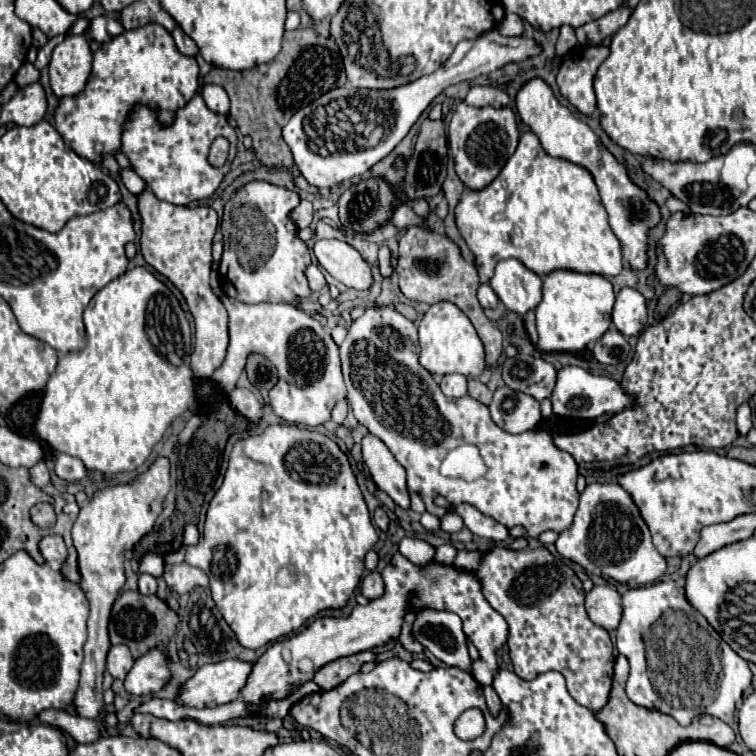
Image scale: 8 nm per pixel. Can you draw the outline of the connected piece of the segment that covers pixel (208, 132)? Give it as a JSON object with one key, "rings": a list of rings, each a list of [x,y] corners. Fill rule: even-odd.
{"rings":[[[198,93],[176,113],[176,121],[168,129],[160,127],[150,109],[136,105],[132,117],[124,125],[122,151],[130,159],[134,171],[146,181],[148,191],[152,191],[158,199],[174,205],[190,205],[212,197],[224,175],[230,171],[236,155],[236,131],[222,115],[210,113],[202,95]],[[216,137],[226,137],[230,141],[230,157],[222,167],[212,167],[208,163],[208,151]]]}

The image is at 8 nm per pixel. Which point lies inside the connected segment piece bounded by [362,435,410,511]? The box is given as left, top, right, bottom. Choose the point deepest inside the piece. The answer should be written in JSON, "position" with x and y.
{"position":[388,474]}

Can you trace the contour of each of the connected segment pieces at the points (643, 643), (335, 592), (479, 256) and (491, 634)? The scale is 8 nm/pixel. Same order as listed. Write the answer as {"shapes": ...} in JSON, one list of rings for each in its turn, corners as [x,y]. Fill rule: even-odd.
{"shapes":[[[[672,579],[646,587],[634,587],[622,595],[622,607],[624,613],[616,633],[616,647],[630,661],[630,675],[626,681],[626,695],[630,701],[640,707],[666,713],[680,725],[690,725],[692,719],[700,715],[712,715],[732,725],[732,715],[738,701],[736,697],[742,697],[744,689],[750,685],[752,671],[748,663],[714,631],[706,617],[688,603],[684,591],[678,589]]],[[[270,425],[270,427],[266,427],[266,431],[262,435],[242,439],[234,445],[234,449],[230,453],[230,465],[228,465],[224,483],[216,491],[216,495],[208,507],[202,541],[198,545],[190,545],[186,549],[186,563],[202,569],[208,575],[212,599],[216,601],[216,607],[222,613],[224,621],[232,627],[238,643],[246,649],[260,649],[266,643],[272,643],[284,635],[296,633],[302,627],[302,623],[306,623],[320,611],[342,609],[348,603],[348,599],[354,595],[354,591],[362,579],[362,573],[364,573],[364,555],[374,547],[376,541],[378,541],[378,535],[372,525],[368,507],[358,489],[358,483],[350,469],[350,463],[348,463],[346,455],[338,449],[338,445],[332,439],[328,439],[326,435],[320,435],[320,433],[314,433],[308,429],[300,429],[296,425]]],[[[528,131],[520,137],[516,153],[502,167],[498,177],[486,185],[484,189],[464,189],[458,207],[454,211],[456,225],[460,235],[464,237],[468,249],[474,255],[476,269],[482,283],[488,283],[494,267],[504,259],[518,259],[530,271],[544,277],[556,269],[576,271],[576,273],[596,273],[604,277],[614,277],[622,273],[622,251],[620,241],[612,233],[606,211],[600,203],[600,195],[592,175],[570,161],[550,157],[538,137]]],[[[394,553],[392,563],[382,571],[382,579],[386,583],[386,593],[380,599],[370,601],[366,607],[356,607],[350,617],[322,617],[316,619],[308,629],[294,635],[292,639],[284,639],[274,643],[260,659],[252,663],[252,671],[240,689],[240,697],[246,705],[258,707],[268,701],[288,699],[302,683],[310,681],[310,675],[304,675],[298,669],[300,659],[310,659],[314,671],[324,667],[340,657],[348,657],[366,649],[374,649],[384,645],[388,639],[396,639],[400,635],[404,607],[412,605],[416,611],[422,607],[432,607],[440,611],[452,611],[464,621],[464,633],[476,645],[480,659],[472,661],[472,675],[482,685],[492,685],[498,663],[496,651],[506,643],[508,625],[500,613],[490,609],[488,601],[480,591],[480,583],[474,573],[460,571],[456,567],[442,567],[438,563],[428,563],[426,567],[416,567],[404,555]]]]}

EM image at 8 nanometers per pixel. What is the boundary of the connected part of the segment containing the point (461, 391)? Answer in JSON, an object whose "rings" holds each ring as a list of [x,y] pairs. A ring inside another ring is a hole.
{"rings":[[[458,373],[444,375],[442,381],[440,381],[440,389],[450,399],[464,397],[466,395],[466,377],[464,375],[458,375]]]}

